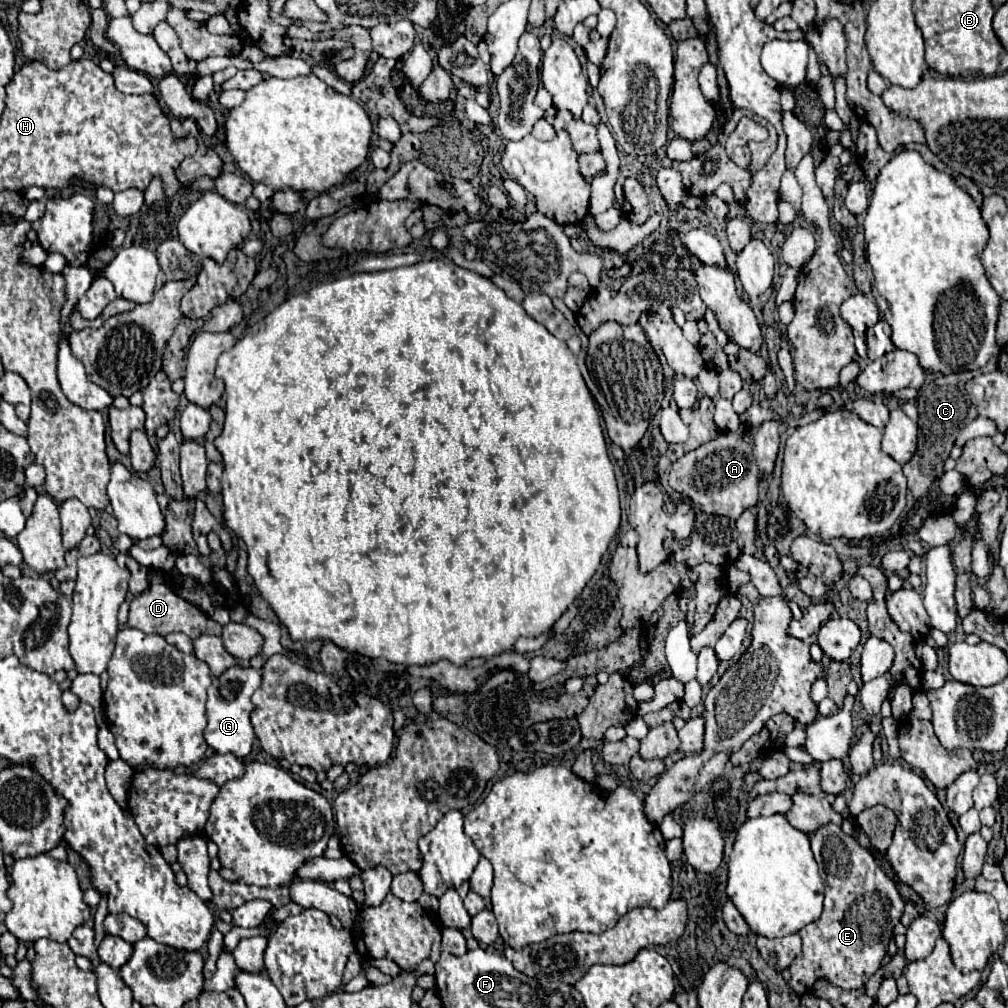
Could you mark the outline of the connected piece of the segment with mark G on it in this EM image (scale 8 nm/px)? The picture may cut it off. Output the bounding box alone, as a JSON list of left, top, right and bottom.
[204,667,262,759]

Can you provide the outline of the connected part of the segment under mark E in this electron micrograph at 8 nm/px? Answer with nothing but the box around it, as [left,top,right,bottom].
[788,823,904,995]

